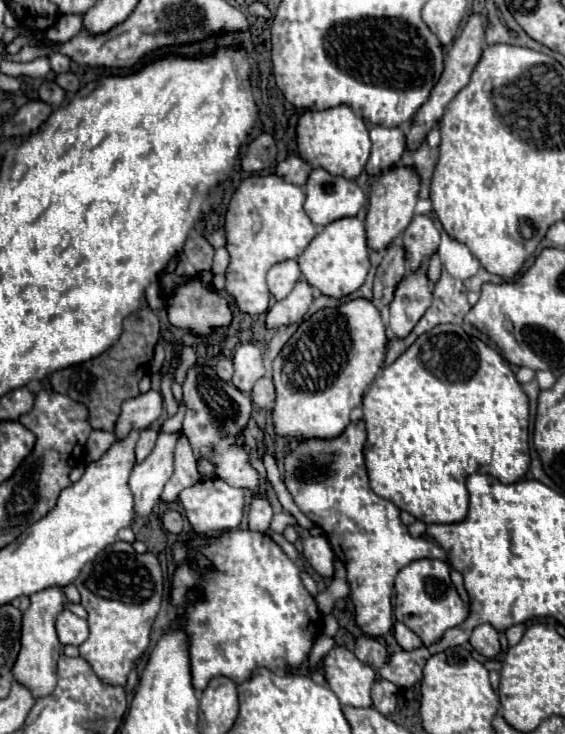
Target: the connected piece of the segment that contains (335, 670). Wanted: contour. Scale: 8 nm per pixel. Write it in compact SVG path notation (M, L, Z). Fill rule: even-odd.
M333 646L323 658L325 678L343 706L371 706L375 670L355 658L345 646Z

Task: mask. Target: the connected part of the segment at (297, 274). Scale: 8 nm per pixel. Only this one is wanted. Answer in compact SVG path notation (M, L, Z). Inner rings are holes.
M285 260L285 262L275 264L275 266L269 270L269 274L267 274L267 284L269 284L271 294L273 294L277 300L281 300L281 298L285 298L285 296L293 290L293 286L295 286L295 282L297 282L299 278L301 278L301 270L299 270L299 266L297 266L297 260Z

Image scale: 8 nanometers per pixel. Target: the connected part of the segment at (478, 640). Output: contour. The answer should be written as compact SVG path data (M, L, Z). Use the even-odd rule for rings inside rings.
M481 624L471 632L469 638L471 646L475 648L475 652L479 652L481 656L495 656L501 650L499 644L499 634L491 624Z

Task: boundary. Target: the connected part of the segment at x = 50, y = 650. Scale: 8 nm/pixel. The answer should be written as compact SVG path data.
M57 586L35 592L31 596L31 606L23 614L21 650L19 650L19 656L13 666L13 676L21 686L29 688L29 692L33 692L33 696L37 696L37 698L49 696L57 684L57 660L61 656L63 644L59 642L57 632L55 632L55 618L65 606L63 600L65 600L63 590Z

